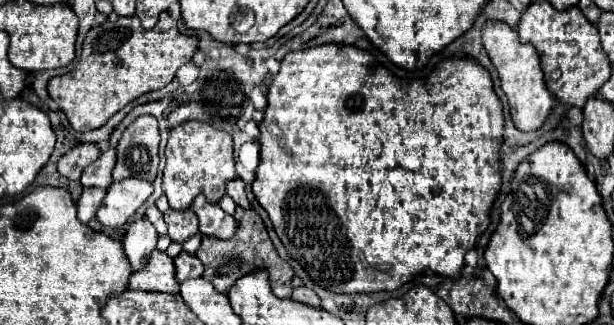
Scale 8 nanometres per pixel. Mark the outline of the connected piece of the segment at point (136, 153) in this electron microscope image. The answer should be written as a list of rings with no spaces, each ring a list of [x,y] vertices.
[[[140,115],[134,123],[126,127],[116,147],[118,161],[114,167],[114,181],[122,181],[128,177],[154,181],[160,161],[158,145],[160,131],[156,117]]]

